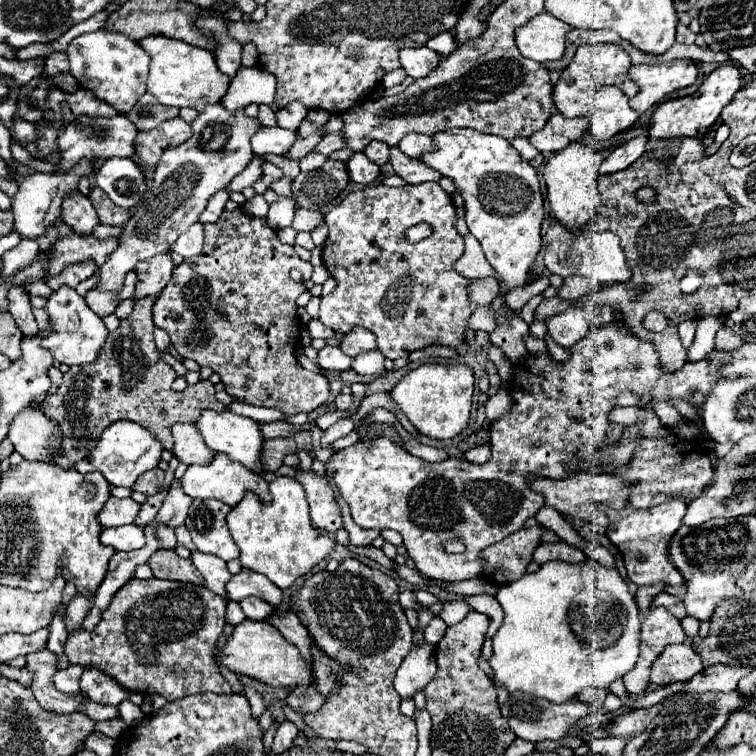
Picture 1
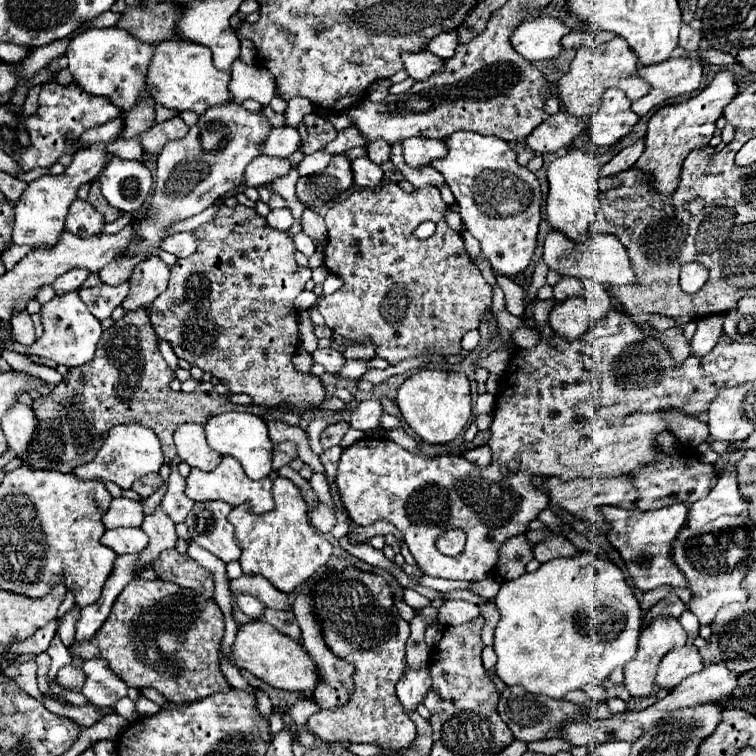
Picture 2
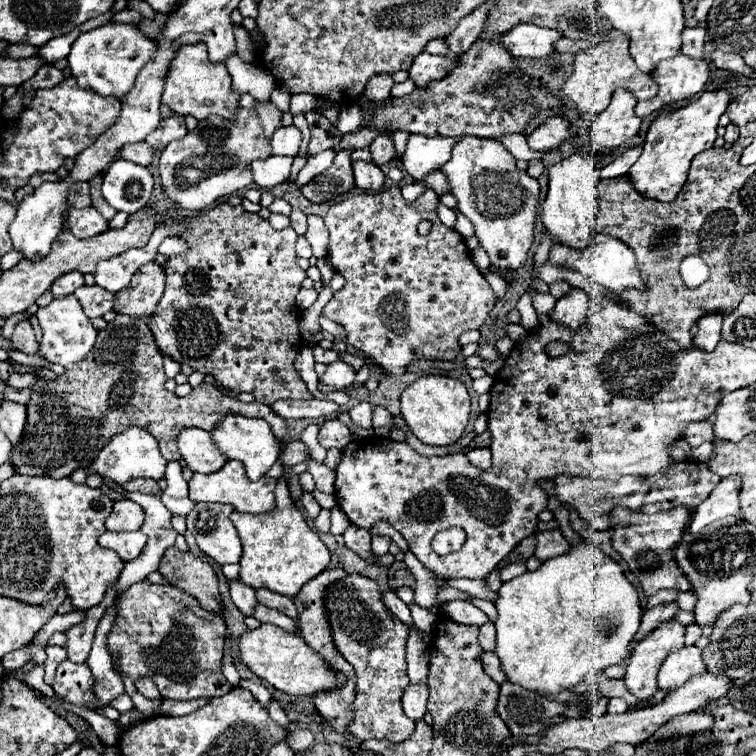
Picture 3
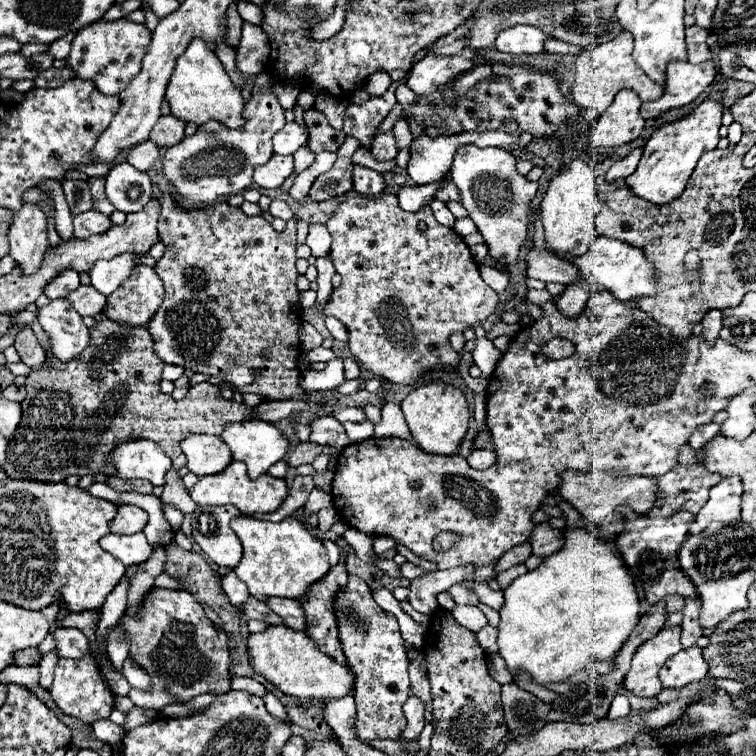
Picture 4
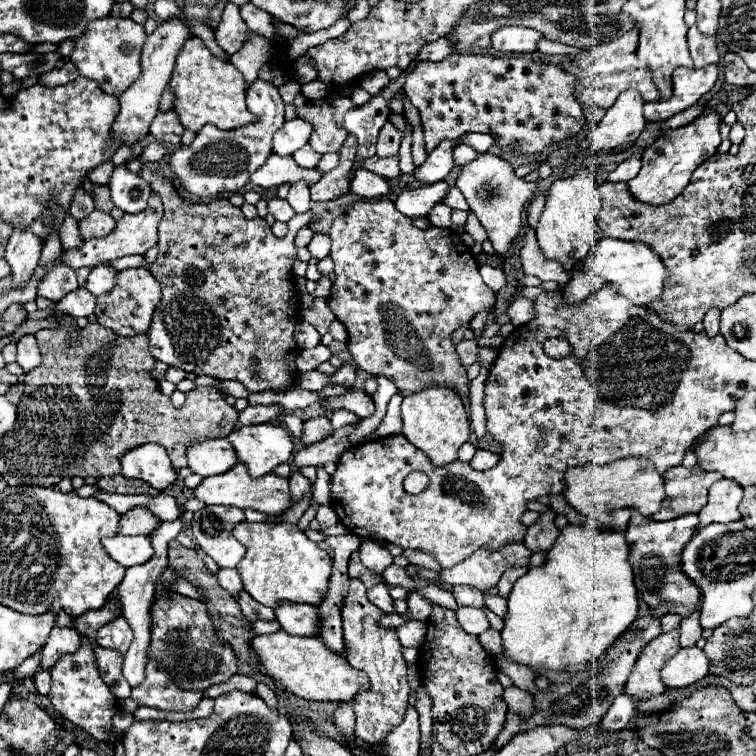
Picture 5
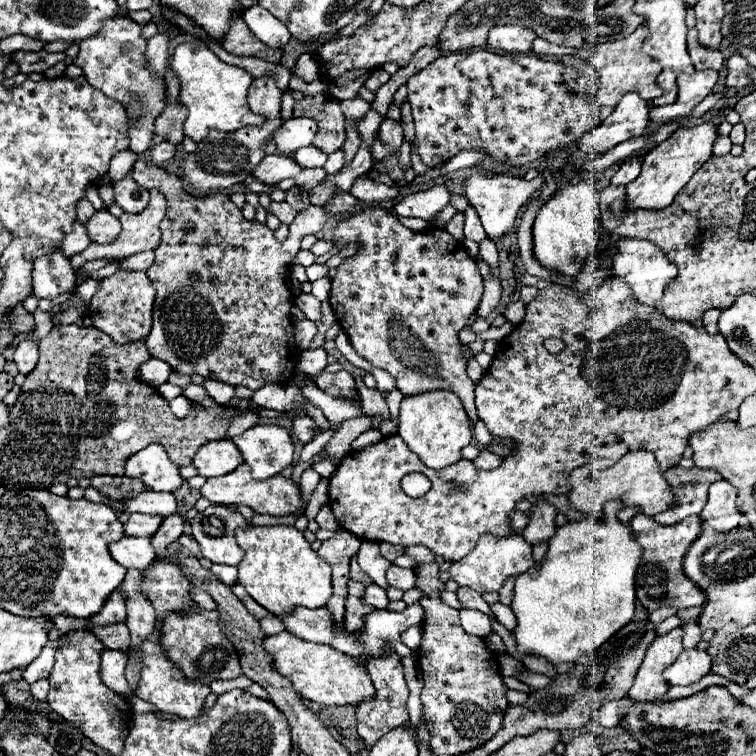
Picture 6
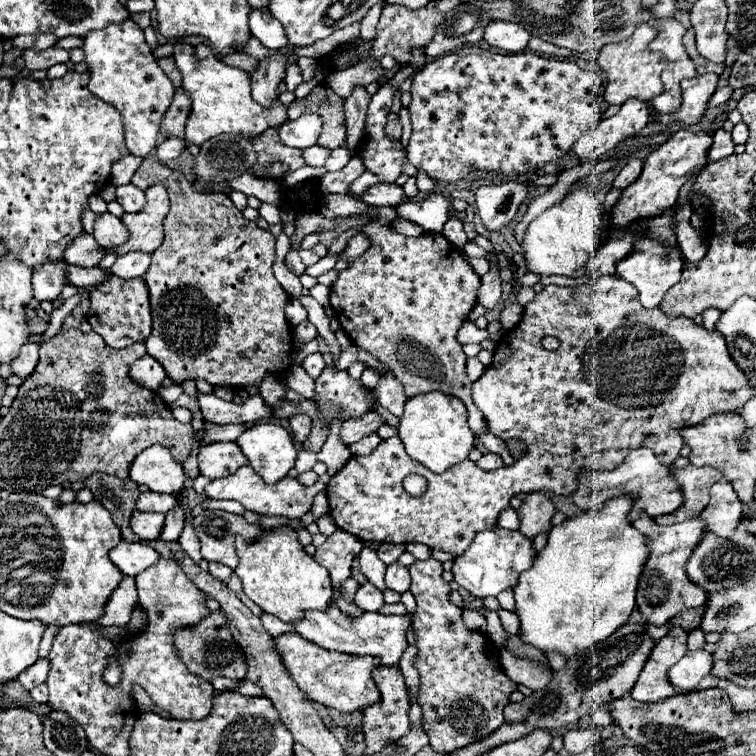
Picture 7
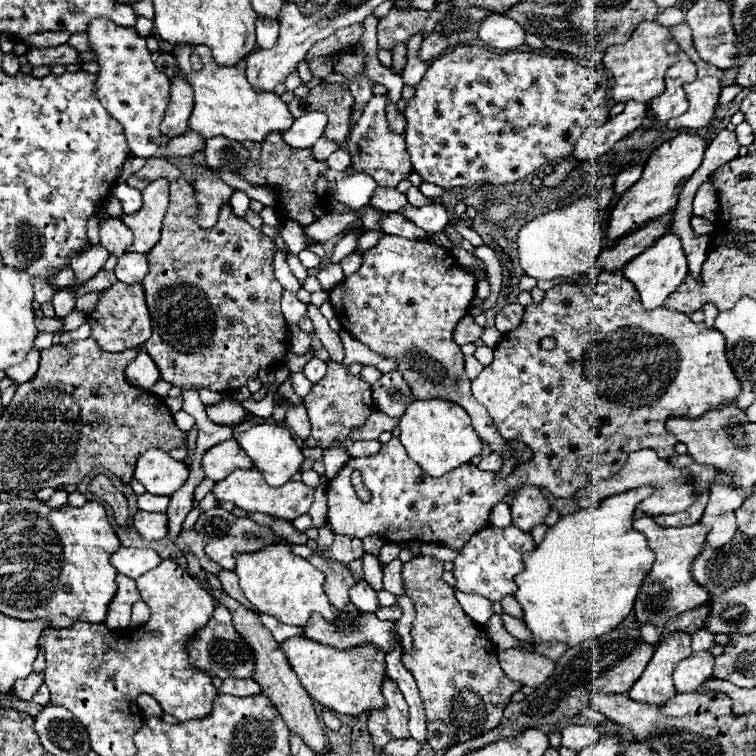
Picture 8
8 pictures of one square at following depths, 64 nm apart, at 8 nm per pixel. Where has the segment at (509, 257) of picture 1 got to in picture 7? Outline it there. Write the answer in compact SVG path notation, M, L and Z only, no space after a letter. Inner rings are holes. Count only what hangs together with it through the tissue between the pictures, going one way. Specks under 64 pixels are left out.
M510 180L496 184L480 184L474 190L474 208L486 230L502 230L518 212L518 206L528 196L532 184Z

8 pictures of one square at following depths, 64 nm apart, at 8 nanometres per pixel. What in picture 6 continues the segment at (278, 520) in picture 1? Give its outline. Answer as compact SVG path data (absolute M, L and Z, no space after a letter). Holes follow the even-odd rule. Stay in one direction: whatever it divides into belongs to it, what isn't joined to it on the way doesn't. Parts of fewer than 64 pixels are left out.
M248 526L236 530L236 542L246 552L238 564L238 582L270 614L282 616L292 612L294 606L320 608L332 596L332 568L320 560L320 554L312 550L300 530L292 526Z

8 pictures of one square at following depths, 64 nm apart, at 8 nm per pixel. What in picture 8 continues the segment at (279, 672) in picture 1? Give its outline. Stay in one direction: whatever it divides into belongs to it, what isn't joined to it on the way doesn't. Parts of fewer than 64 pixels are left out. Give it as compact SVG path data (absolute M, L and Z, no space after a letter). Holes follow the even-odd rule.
M294 636L282 642L282 652L286 654L292 670L302 682L304 690L318 704L340 712L340 714L362 714L372 708L384 706L384 696L380 692L382 680L386 676L384 652L374 646L360 646L352 650L334 650L322 646L304 636Z

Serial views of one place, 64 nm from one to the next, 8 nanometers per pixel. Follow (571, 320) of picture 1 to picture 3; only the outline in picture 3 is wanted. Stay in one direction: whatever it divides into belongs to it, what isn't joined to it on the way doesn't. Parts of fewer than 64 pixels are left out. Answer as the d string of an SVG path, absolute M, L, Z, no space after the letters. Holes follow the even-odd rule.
M572 288L570 294L556 300L556 308L550 318L558 324L564 324L570 330L580 330L584 320L588 320L588 296L580 288Z

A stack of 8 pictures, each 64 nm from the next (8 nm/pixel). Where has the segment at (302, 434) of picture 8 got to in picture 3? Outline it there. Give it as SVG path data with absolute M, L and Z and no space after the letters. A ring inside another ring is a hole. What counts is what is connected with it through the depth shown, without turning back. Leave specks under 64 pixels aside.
M328 420L320 428L318 440L324 448L344 448L350 442L350 430L340 420Z

